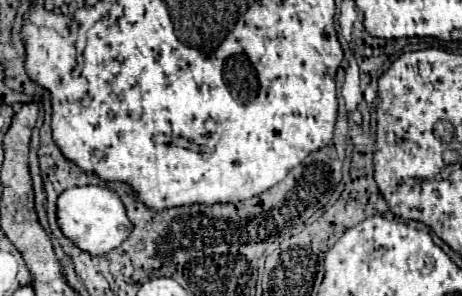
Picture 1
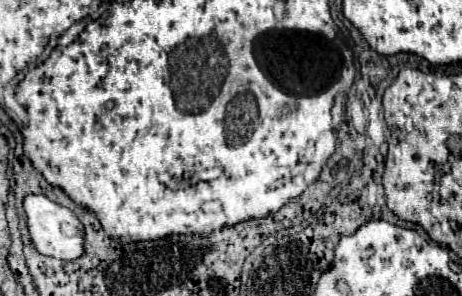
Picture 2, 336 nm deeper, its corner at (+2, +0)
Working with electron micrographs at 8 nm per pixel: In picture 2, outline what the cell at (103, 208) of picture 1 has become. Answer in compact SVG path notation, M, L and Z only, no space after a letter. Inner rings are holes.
M30 194L24 198L24 210L28 216L28 230L32 244L44 256L60 258L60 260L78 260L84 254L84 224L80 218L66 206L52 202L42 194Z

